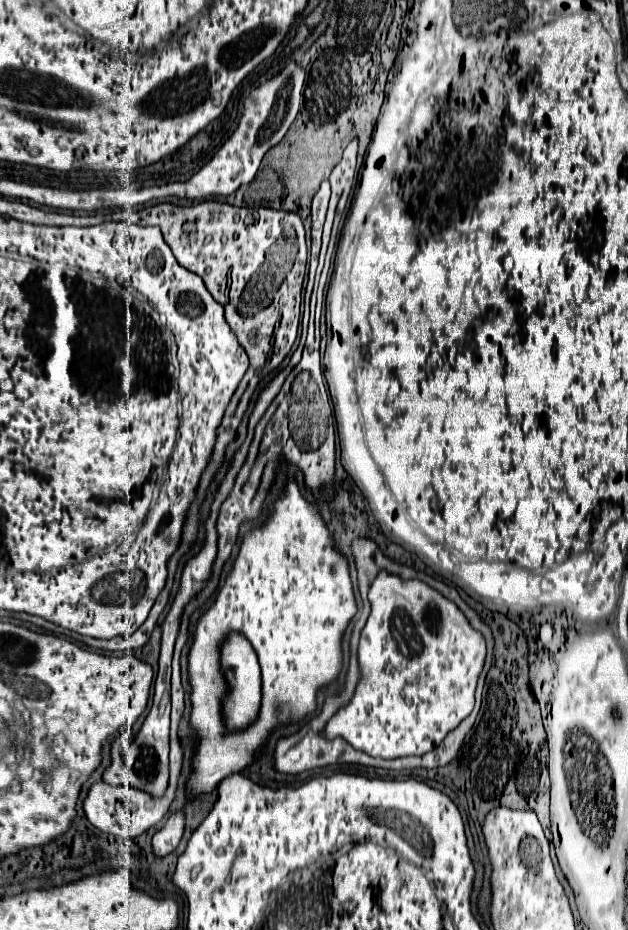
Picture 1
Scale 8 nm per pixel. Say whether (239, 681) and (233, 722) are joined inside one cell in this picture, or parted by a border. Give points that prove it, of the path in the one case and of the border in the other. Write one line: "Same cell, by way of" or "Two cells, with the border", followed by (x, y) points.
Same cell, by way of (238, 702)

